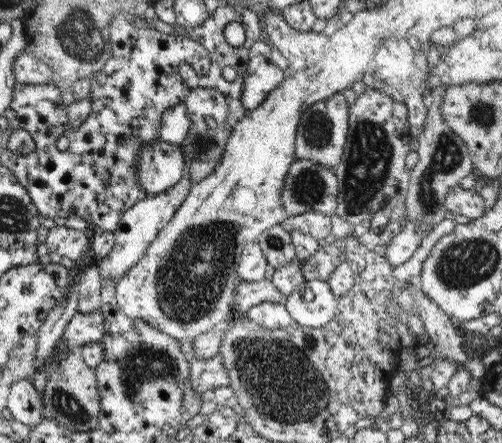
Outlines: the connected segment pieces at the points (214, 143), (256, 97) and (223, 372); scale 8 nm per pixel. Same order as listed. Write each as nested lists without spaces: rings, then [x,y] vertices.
[[[196,83],[193,85],[193,91],[186,97],[182,108],[185,109],[186,114],[189,114],[191,129],[189,133],[184,133],[180,145],[185,156],[186,174],[195,184],[202,178],[206,178],[210,172],[214,172],[214,166],[218,166],[220,162],[220,156],[232,129],[232,124],[227,120],[231,101],[209,83]]]
[[[255,41],[248,49],[249,61],[247,62],[247,72],[243,78],[243,92],[238,99],[238,104],[248,112],[254,110],[264,99],[274,90],[284,79],[284,66],[277,59],[275,49],[265,41]]]
[[[219,352],[210,358],[190,353],[189,363],[192,384],[198,393],[211,396],[218,387],[230,386],[231,380]]]

